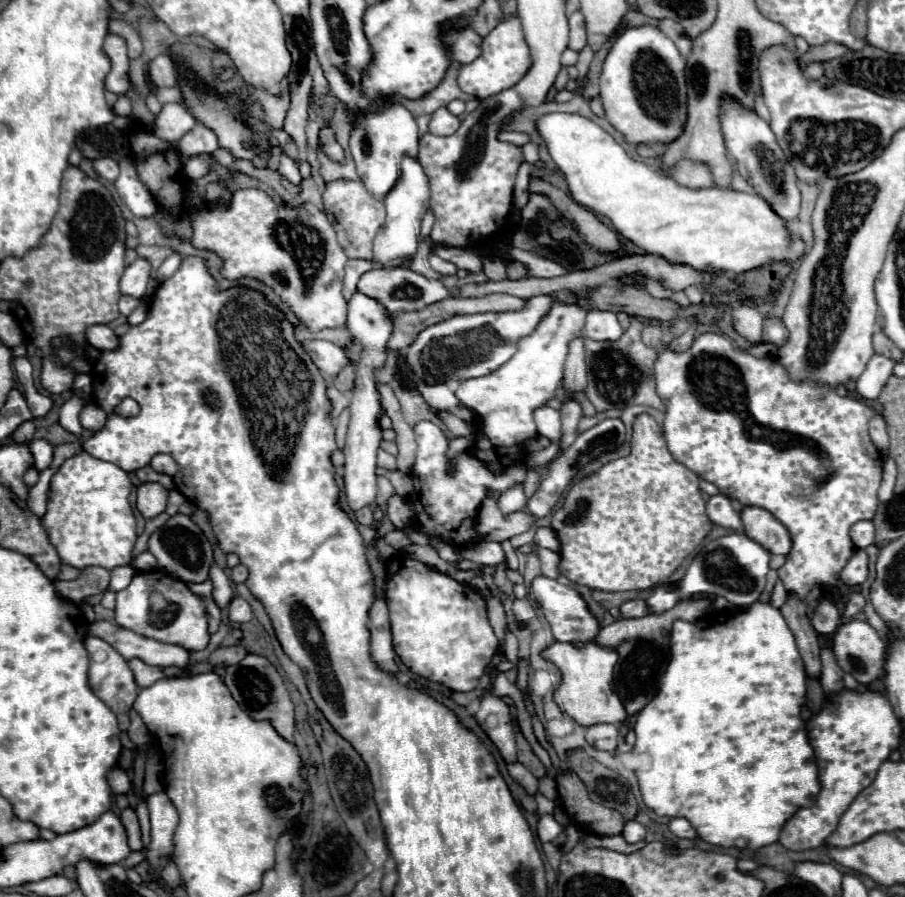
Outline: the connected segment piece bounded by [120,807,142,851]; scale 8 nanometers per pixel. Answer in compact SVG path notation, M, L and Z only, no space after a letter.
M126 807L120 815L124 827L126 827L126 833L128 833L128 845L130 849L142 849L142 841L140 841L140 825L138 825L138 817L136 817L136 811L132 807Z

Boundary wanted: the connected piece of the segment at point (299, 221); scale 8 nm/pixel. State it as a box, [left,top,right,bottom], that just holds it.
[192,189,348,331]

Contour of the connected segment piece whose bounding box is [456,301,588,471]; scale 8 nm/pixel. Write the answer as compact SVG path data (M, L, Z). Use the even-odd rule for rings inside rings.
M580 301L554 303L536 331L518 341L518 351L510 361L490 375L466 379L456 387L456 397L466 407L476 411L482 421L476 431L476 443L470 451L492 471L502 471L508 465L522 461L524 441L538 435L532 411L556 395L562 381L570 337L578 337L578 333L582 333L586 313L588 309L582 307Z

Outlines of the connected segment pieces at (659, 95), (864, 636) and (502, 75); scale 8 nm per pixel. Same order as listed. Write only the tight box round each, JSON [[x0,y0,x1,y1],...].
[[600,25,688,147],[834,619,886,685],[458,17,530,99]]

